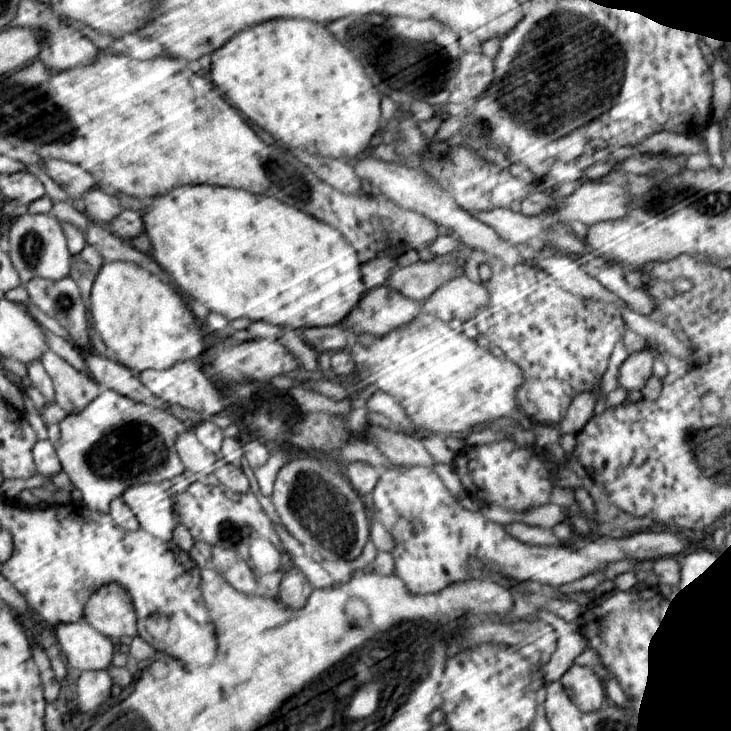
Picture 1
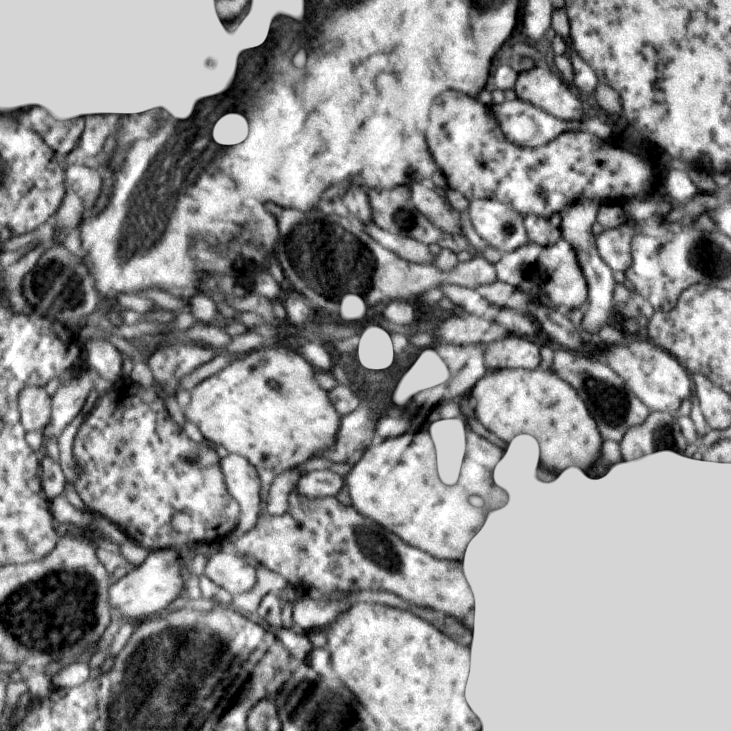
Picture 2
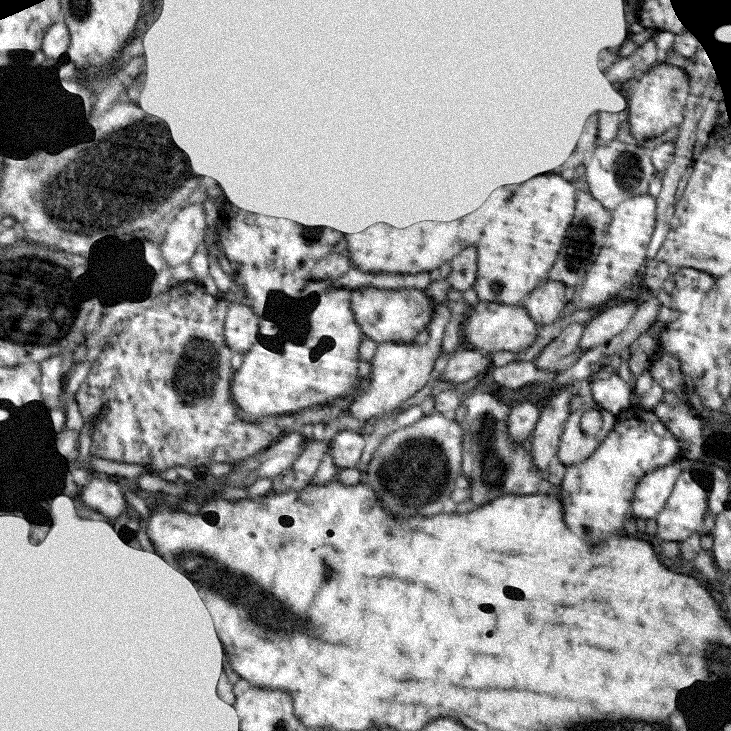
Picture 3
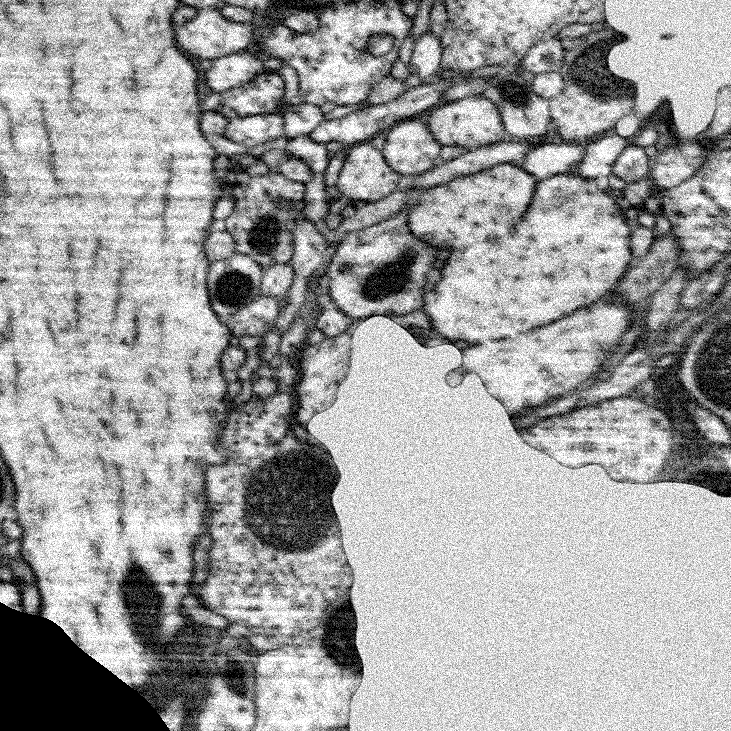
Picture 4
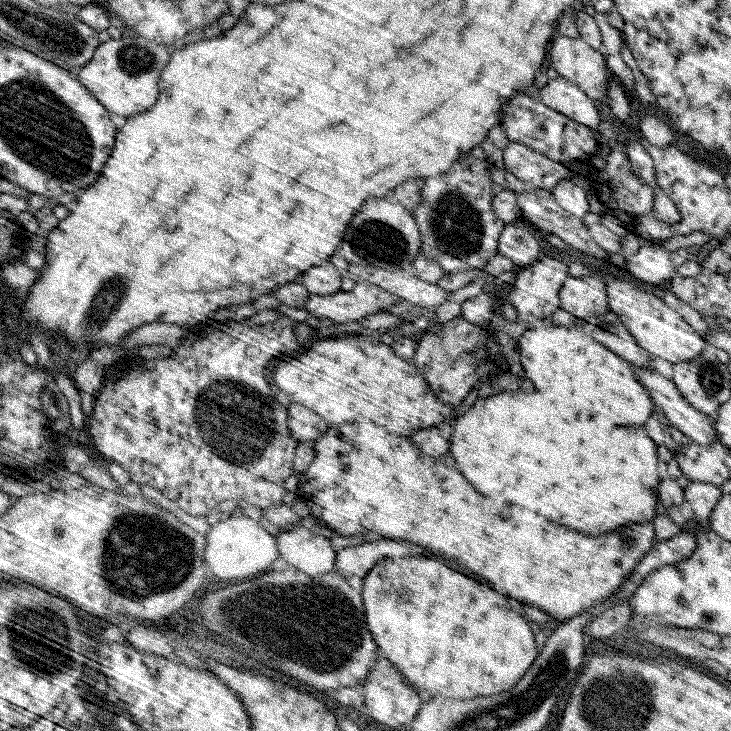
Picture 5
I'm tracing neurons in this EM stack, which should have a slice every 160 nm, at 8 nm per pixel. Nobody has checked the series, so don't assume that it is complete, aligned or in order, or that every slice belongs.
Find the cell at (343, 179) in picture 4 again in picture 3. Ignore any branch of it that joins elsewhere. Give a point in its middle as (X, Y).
(492, 327)

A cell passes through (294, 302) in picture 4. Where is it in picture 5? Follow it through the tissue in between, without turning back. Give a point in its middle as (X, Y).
(364, 301)

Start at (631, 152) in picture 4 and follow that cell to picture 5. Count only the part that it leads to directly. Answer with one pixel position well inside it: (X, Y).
(701, 498)

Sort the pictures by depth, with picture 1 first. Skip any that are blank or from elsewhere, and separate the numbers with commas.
1, 2, 3, 5, 4

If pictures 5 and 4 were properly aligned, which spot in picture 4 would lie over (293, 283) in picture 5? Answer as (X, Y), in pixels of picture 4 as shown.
(213, 377)

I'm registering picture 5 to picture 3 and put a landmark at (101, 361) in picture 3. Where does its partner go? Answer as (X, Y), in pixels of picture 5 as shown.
(157, 472)

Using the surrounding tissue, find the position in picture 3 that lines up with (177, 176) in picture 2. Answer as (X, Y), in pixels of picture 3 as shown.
(326, 625)

